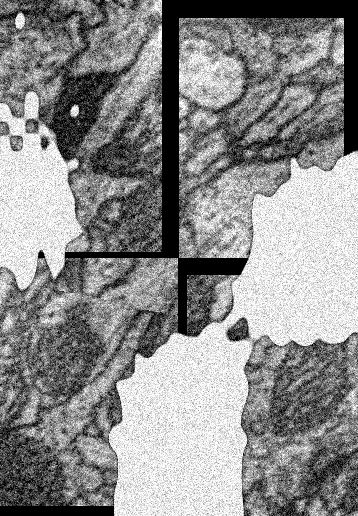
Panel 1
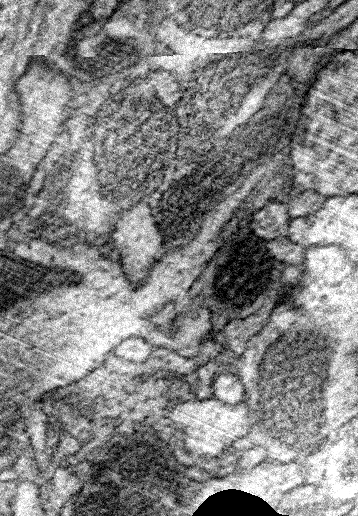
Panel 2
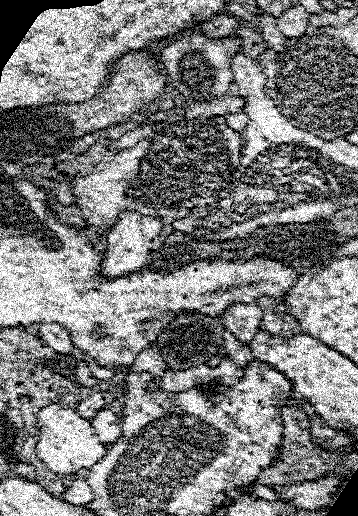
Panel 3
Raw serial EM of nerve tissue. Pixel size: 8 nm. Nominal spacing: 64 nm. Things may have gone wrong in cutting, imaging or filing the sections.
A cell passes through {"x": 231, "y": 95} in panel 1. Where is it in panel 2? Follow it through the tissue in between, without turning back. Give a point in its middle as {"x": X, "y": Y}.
{"x": 209, "y": 427}

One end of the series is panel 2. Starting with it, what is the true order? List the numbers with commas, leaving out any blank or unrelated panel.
2, 3, 1

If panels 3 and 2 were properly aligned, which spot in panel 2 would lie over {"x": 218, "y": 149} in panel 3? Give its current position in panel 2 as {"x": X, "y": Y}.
{"x": 148, "y": 103}

